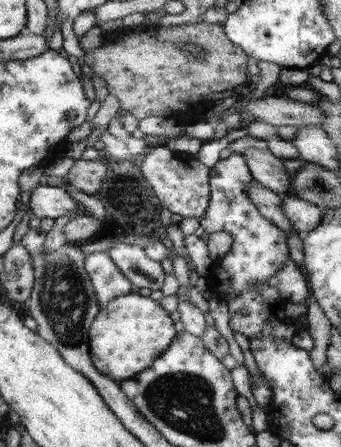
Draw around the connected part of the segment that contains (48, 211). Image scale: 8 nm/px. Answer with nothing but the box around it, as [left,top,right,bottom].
[27,183,83,220]

